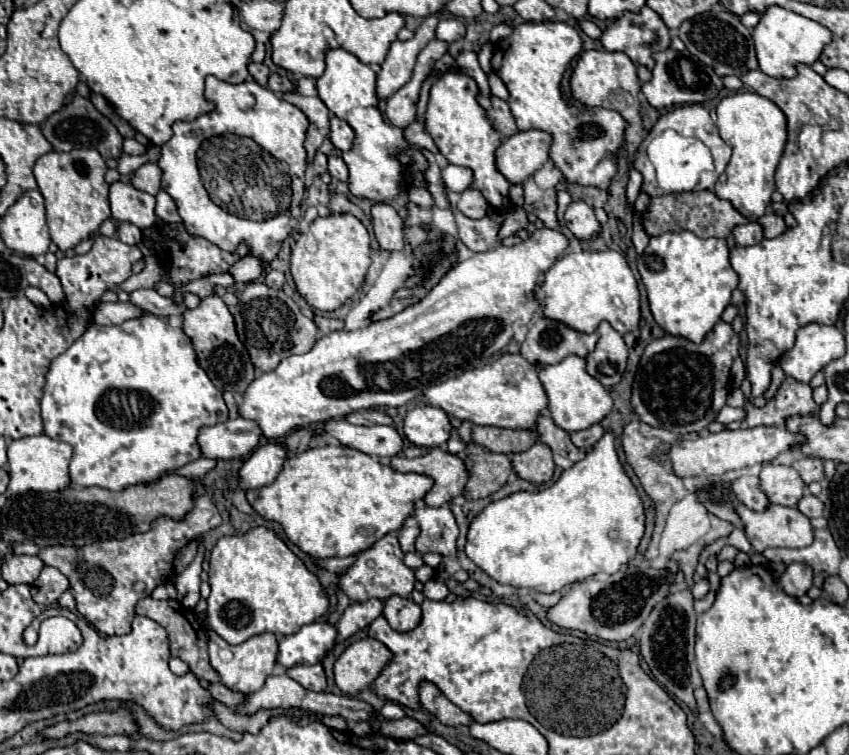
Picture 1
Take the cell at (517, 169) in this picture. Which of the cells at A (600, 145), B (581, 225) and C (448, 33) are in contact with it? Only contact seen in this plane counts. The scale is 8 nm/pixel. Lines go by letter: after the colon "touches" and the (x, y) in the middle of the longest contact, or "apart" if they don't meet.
A: touches (543, 131)
B: apart
C: apart

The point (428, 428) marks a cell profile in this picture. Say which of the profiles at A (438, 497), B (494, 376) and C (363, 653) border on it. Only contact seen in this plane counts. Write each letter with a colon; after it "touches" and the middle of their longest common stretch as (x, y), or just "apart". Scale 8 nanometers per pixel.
A: touches (426, 446)
B: touches (438, 407)
C: apart

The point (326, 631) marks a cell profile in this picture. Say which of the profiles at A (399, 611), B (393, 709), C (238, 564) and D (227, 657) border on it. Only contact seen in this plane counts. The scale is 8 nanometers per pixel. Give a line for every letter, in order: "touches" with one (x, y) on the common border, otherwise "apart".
A: apart
B: apart
C: touches (298, 629)
D: touches (278, 651)

